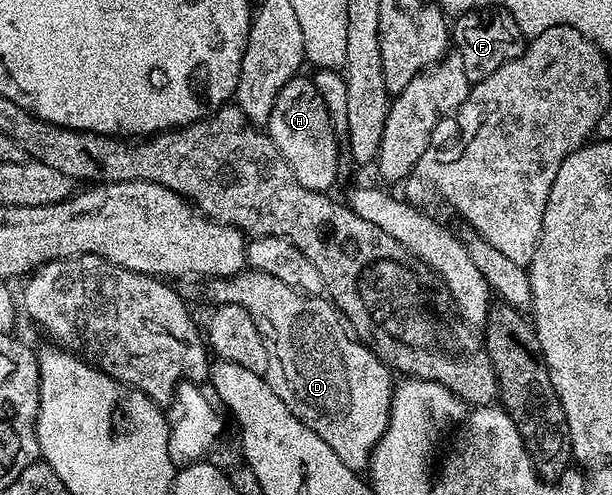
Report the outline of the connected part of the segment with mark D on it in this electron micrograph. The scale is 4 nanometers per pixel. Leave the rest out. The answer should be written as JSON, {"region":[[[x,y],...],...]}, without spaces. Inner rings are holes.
{"region":[[[243,269],[237,275],[214,277],[209,283],[206,295],[211,299],[211,304],[240,305],[248,309],[252,321],[256,321],[256,329],[260,329],[260,337],[268,349],[268,369],[264,378],[276,397],[280,397],[280,401],[284,401],[292,414],[308,425],[308,429],[312,429],[320,441],[328,441],[332,453],[336,453],[336,457],[340,457],[348,469],[361,472],[369,464],[370,454],[374,452],[390,420],[391,370],[369,347],[352,337],[341,311],[329,298],[303,295],[276,277],[253,269]]]}

